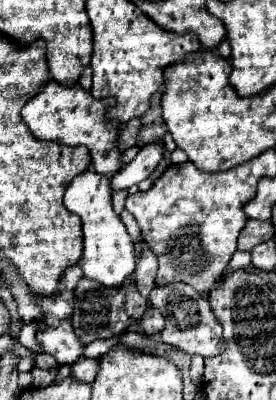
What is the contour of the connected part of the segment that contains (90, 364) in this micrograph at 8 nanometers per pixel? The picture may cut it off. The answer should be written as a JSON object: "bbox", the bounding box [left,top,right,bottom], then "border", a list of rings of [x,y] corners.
{"bbox":[72,358,98,384],"border":[[[82,358],[80,362],[76,362],[72,366],[72,376],[78,380],[84,380],[88,384],[92,384],[96,380],[96,374],[98,374],[98,360]]]}

